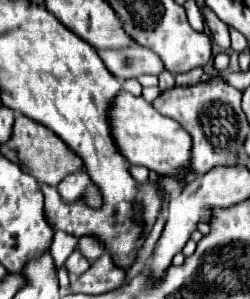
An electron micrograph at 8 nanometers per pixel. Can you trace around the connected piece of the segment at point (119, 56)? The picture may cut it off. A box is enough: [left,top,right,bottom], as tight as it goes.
[99,45,163,81]

